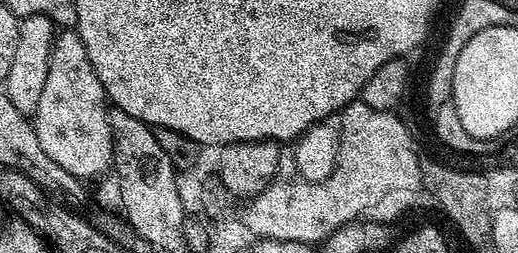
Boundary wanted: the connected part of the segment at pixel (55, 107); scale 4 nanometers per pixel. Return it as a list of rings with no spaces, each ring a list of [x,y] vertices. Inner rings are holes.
[[[72,28],[59,31],[53,39],[45,85],[42,86],[41,97],[38,98],[38,106],[32,118],[41,149],[67,173],[80,179],[90,180],[92,176],[100,176],[106,172],[108,174],[113,167],[113,136],[108,122],[109,109],[105,88],[89,60],[89,55],[86,54],[80,36]]]

